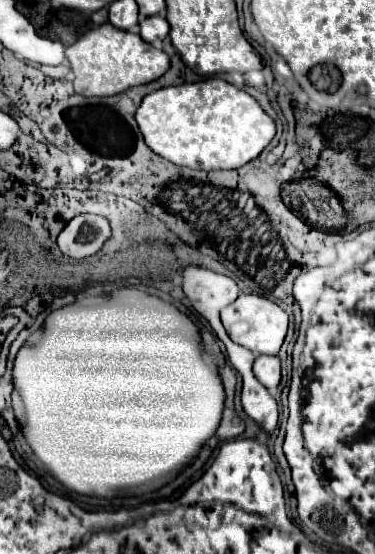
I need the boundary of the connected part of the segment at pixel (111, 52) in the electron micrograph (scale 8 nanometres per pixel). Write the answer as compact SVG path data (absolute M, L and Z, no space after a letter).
M104 23L82 35L66 49L66 57L74 71L74 91L86 97L118 95L136 85L144 85L162 77L170 67L170 59L164 51L148 45L136 33L116 29L110 23Z

